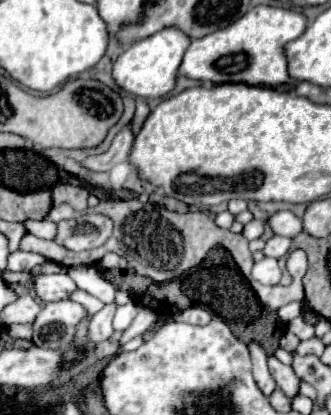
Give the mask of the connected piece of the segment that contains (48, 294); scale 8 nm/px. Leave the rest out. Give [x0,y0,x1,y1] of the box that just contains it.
[34,274,76,302]

